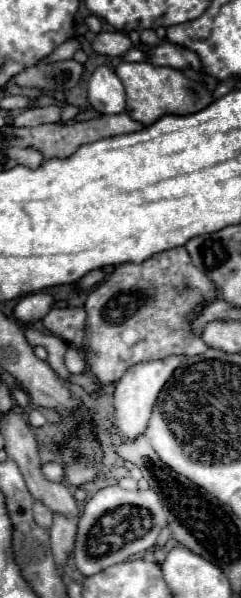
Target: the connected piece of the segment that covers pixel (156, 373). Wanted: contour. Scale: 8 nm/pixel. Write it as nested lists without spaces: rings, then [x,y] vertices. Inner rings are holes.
[[[169,355],[167,359],[157,359],[157,361],[147,361],[147,363],[137,363],[127,367],[125,375],[115,383],[115,393],[113,393],[113,405],[115,405],[115,425],[123,439],[127,443],[135,441],[147,427],[149,417],[151,417],[151,407],[157,401],[159,391],[171,377],[171,373],[181,365],[185,357],[183,355]]]

